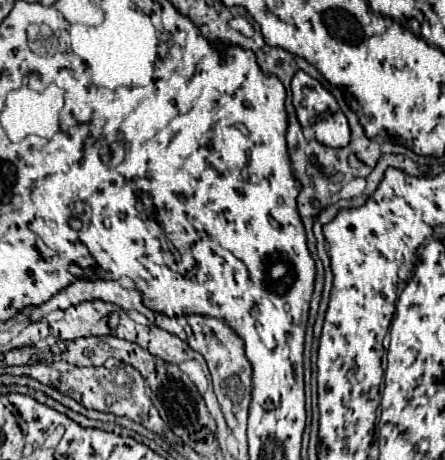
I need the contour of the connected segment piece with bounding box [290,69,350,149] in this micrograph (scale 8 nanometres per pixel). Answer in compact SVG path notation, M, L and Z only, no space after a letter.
M296 71L292 77L292 105L296 109L296 117L300 121L302 127L310 127L314 131L314 139L328 145L328 147L346 147L350 143L350 129L348 129L348 121L344 117L344 113L340 111L336 99L310 75L306 75L304 71Z

